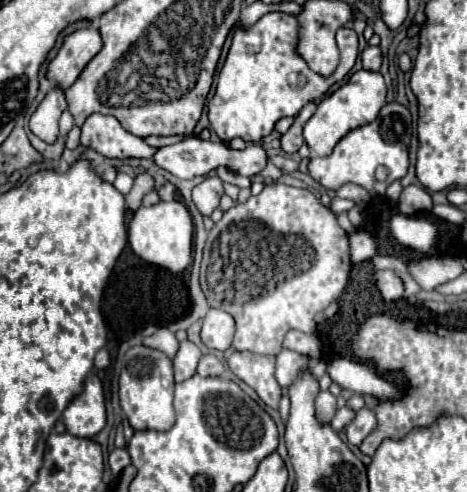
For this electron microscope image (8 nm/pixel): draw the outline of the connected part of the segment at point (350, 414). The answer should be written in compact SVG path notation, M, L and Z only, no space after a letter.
M339 408L337 414L335 414L335 418L331 420L331 426L333 426L335 430L341 430L341 428L345 428L345 426L351 422L351 418L355 418L355 412L353 412L353 410L349 410L349 408Z

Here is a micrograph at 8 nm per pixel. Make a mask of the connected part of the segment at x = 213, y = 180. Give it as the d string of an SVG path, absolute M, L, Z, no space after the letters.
M207 176L193 188L193 202L203 216L209 216L223 196L223 182L219 176Z

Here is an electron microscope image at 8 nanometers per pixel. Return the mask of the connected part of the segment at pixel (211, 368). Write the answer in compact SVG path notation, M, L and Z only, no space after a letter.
M213 354L203 356L201 362L199 362L199 368L197 368L199 376L221 376L223 372L225 372L223 362L217 356L213 356Z

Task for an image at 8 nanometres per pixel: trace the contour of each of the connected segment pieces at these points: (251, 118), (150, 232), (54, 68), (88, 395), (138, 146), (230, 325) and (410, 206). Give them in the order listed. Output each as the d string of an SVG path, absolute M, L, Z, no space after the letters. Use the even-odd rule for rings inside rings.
M283 12L265 14L259 22L251 26L251 30L243 30L237 26L231 50L219 72L215 96L207 104L211 128L215 130L223 144L227 144L233 138L241 138L245 142L259 142L263 136L273 132L273 126L279 118L295 116L307 102L321 98L329 90L329 86L343 80L347 72L353 68L359 52L355 30L351 28L337 30L341 62L329 78L311 72L307 64L289 64L289 48L293 44L295 34L297 24L293 24L289 20L289 14ZM291 72L299 72L299 90L289 86Z
M159 202L155 206L141 206L129 222L129 246L133 252L157 266L163 266L171 272L183 272L191 264L193 252L193 220L183 202Z
M81 28L65 36L57 56L47 64L47 78L61 90L67 90L87 62L101 50L101 36L97 28Z
M89 374L85 380L85 390L65 408L63 422L67 432L79 438L93 438L107 424L107 408L101 380Z
M91 114L85 120L85 124L81 126L81 144L95 148L107 158L151 158L157 152L157 148L149 146L143 138L127 132L115 116L103 116L103 114Z
M211 308L205 316L203 330L201 330L201 340L207 348L215 348L225 352L231 346L235 334L235 320L231 314L219 308Z
M407 186L399 198L399 204L397 204L397 210L401 214L407 214L407 216L413 216L413 214L419 214L419 212L429 212L433 206L431 202L431 196L427 190L419 188L419 186Z

